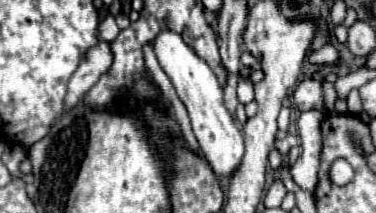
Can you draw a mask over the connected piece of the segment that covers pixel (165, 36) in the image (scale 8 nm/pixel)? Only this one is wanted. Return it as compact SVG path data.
M168 29L160 31L156 35L156 39L152 41L152 47L154 47L154 53L158 57L160 67L164 69L164 73L172 81L180 101L188 109L192 129L194 129L194 135L200 143L202 155L212 165L214 173L230 177L236 171L236 167L240 165L240 159L244 155L244 141L242 141L242 131L238 129L232 115L224 107L224 93L222 93L222 85L216 79L216 73L174 31L168 31Z

